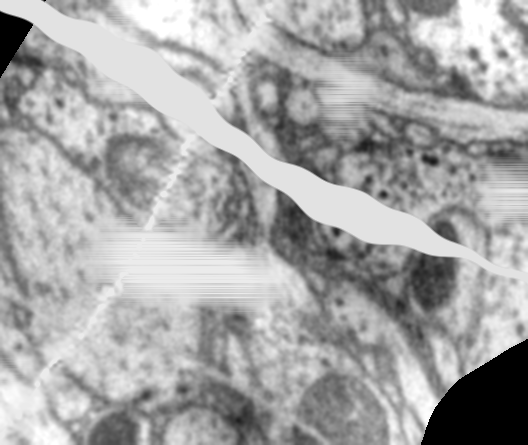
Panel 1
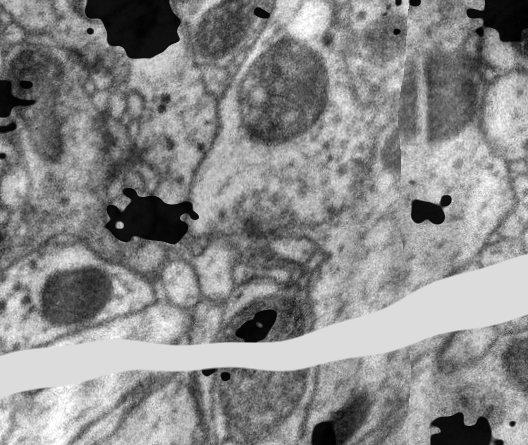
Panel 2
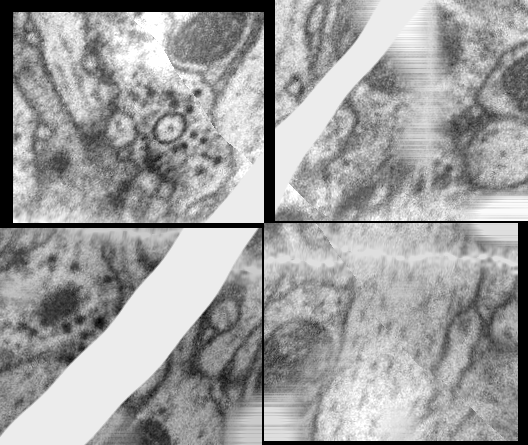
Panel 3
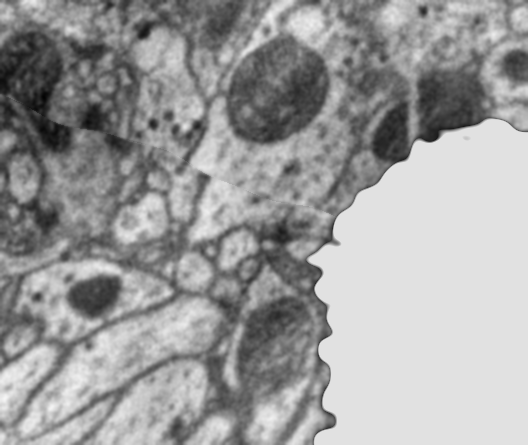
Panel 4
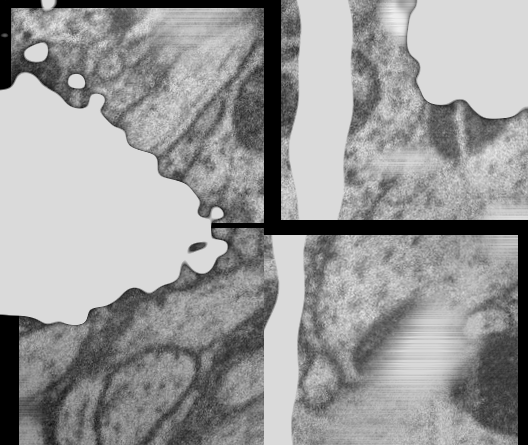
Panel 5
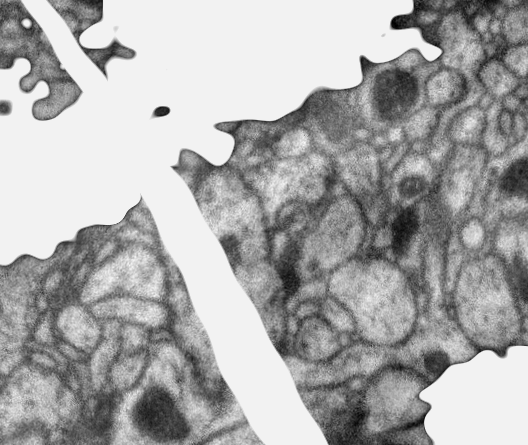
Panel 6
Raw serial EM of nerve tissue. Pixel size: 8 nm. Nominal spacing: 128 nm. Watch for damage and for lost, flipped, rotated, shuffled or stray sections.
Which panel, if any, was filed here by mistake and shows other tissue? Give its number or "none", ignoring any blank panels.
6

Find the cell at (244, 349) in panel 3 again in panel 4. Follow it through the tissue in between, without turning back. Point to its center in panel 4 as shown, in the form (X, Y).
(239, 244)

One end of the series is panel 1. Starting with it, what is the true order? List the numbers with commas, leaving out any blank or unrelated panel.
1, 3, 2, 4, 5

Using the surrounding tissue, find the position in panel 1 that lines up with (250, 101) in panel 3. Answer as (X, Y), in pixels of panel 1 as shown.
(352, 296)

